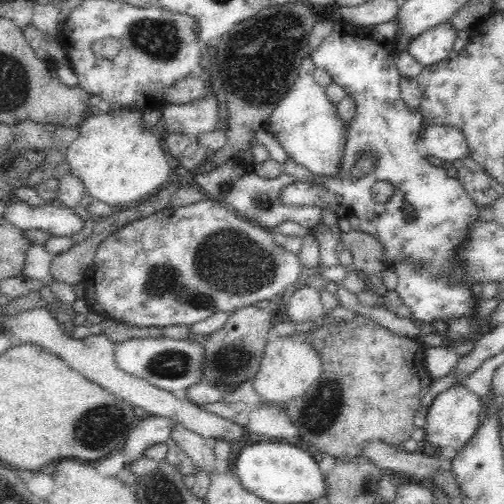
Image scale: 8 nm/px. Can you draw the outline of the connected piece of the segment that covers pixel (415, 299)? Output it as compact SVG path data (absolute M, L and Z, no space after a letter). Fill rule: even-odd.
M335 20L333 29L309 55L314 61L316 70L327 72L334 84L344 89L345 95L352 99L356 105L354 118L346 126L346 142L338 172L334 176L314 175L310 181L296 181L281 190L279 200L285 206L318 206L326 211L331 210L338 219L346 218L350 222L350 230L362 231L374 235L382 241L386 257L394 264L394 271L398 277L395 288L402 302L410 308L412 320L416 323L431 322L443 319L447 323L445 342L456 344L466 340L475 339L483 333L483 320L480 316L470 314L478 302L474 299L479 291L479 285L464 285L458 283L454 275L454 256L458 246L462 244L466 230L472 220L481 218L481 209L464 191L464 187L457 178L448 176L442 167L434 166L416 149L419 132L421 131L422 113L419 110L410 111L401 97L400 73L394 63L397 54L394 39L386 38L378 33L376 27L363 27L344 20ZM360 152L371 152L377 158L377 172L375 177L354 178L352 175L354 160ZM378 177L384 182L390 182L394 187L394 196L386 202L379 204L372 200L371 189Z

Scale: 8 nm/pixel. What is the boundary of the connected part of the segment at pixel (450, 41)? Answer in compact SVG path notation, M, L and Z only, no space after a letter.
M443 22L411 39L407 52L423 68L436 66L448 59L456 40L456 32L449 22Z

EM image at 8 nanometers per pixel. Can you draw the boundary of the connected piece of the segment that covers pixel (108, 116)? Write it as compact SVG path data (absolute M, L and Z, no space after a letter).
M134 108L116 109L114 114L92 110L77 127L79 137L68 147L65 161L94 200L122 206L151 197L166 184L173 163L166 159L160 132L140 125L142 114Z

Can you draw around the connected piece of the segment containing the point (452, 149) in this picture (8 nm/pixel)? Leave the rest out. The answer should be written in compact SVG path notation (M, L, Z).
M430 125L424 128L424 144L428 154L441 161L454 162L468 157L468 145L464 133L453 126Z

